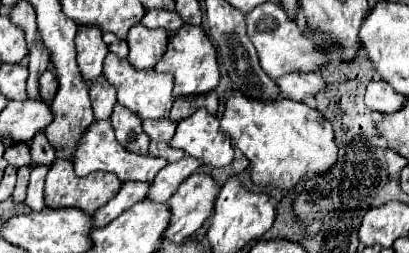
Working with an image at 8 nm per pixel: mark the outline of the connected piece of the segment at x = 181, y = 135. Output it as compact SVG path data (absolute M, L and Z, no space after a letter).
M196 110L192 116L184 118L178 122L178 128L176 128L176 134L174 138L170 140L170 146L168 144L150 144L150 156L160 156L164 158L166 162L176 162L184 156L184 152L194 156L194 158L200 158L204 164L210 164L210 166L226 166L232 162L234 158L234 150L232 150L232 140L220 130L220 120L212 114L208 114L206 110Z

